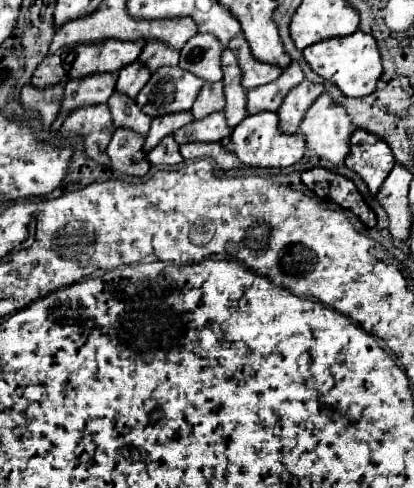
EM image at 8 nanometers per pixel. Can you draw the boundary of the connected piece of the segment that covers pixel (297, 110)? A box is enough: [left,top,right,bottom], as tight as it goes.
[278,79,324,135]

